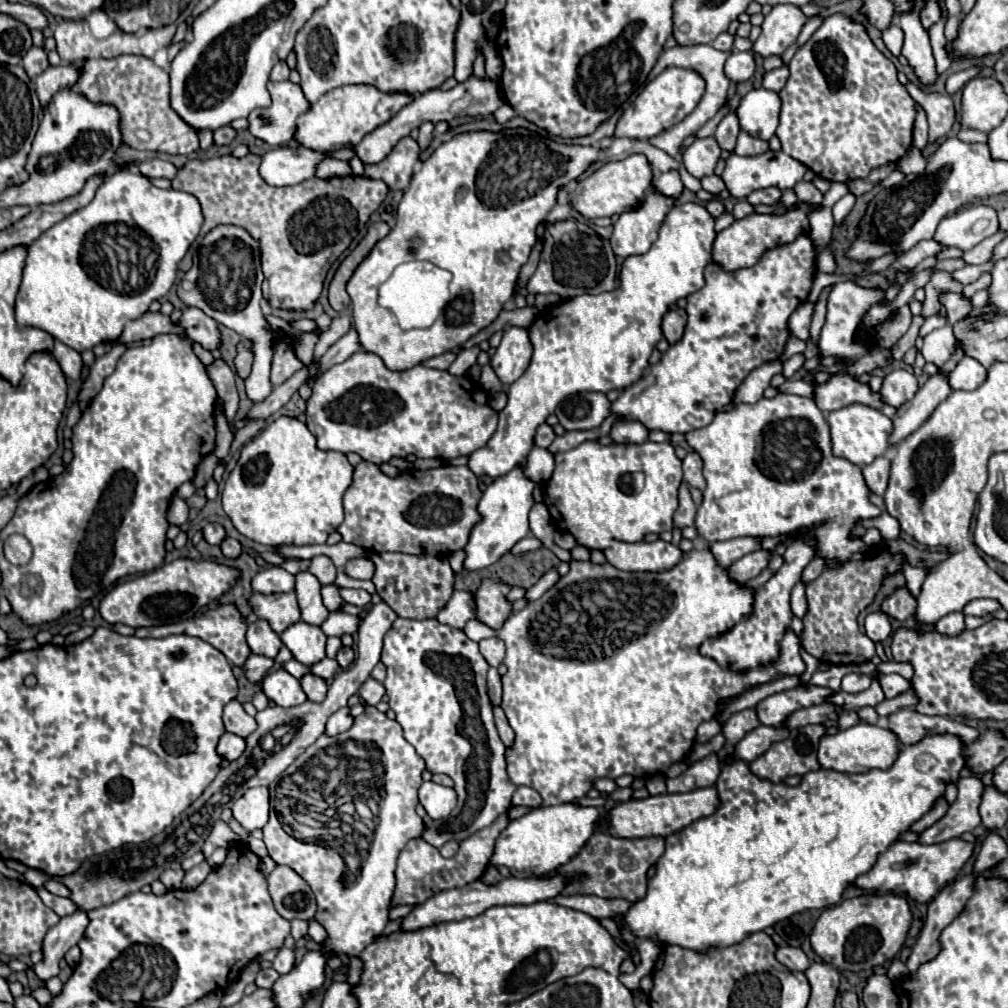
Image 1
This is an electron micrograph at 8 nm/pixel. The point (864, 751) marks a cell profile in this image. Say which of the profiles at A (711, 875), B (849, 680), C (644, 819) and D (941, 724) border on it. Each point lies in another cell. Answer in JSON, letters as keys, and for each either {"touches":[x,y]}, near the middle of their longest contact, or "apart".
{"A":{"touches":[864,771]},"B":"apart","C":"apart","D":{"touches":[894,734]}}

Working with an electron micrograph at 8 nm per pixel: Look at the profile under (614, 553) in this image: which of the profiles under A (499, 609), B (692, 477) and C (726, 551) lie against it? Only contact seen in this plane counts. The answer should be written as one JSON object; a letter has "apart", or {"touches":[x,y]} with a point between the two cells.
{"A":"apart","B":"apart","C":"apart"}

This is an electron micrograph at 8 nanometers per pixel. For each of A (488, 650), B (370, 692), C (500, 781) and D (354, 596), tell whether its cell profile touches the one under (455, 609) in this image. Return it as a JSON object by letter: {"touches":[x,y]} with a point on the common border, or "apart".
{"A":"apart","B":"apart","C":{"touches":[447,624]},"D":"apart"}

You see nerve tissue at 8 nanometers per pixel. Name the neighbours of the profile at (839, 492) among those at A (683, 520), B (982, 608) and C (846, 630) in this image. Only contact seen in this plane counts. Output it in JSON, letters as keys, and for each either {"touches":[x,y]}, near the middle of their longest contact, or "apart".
{"A":{"touches":[695,515]},"B":"apart","C":{"touches":[848,559]}}

